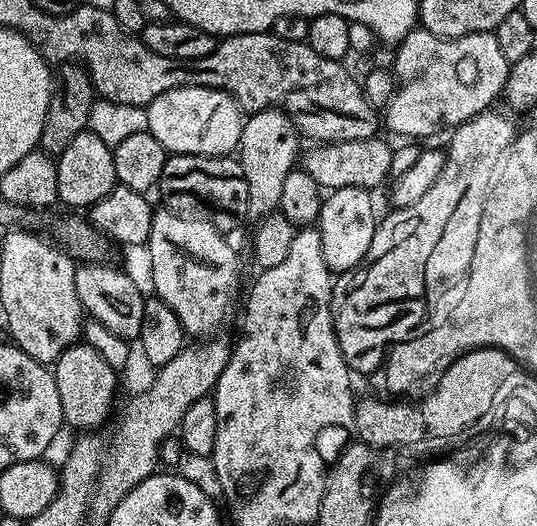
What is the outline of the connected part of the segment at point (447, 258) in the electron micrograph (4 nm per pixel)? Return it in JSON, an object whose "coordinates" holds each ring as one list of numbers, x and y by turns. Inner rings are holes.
{"coordinates":[[488,108,479,113,475,118,469,119,467,122,462,122,460,126,454,127,450,131,451,143,445,146,445,157,443,160,443,167,441,172,437,176,437,180,433,180,433,184,423,193,421,200,417,200,417,204,409,204,408,206,401,206,392,209,391,215,387,219,380,221,376,225,373,232,373,244,369,244,369,252,365,252,365,256,360,262,355,265,352,270,342,271,334,279,331,287,331,316,335,320,335,335,339,341,339,347,343,353,343,359,347,362,347,369,359,374,371,374,380,369,385,362,385,351,394,346,397,342,404,342,410,338,415,338,415,324,421,320,421,314,423,316,429,316,429,306,425,306,427,302,423,300,423,294,427,292,429,296,429,290,439,290,439,288,445,288,449,286,451,282,455,282,457,278,464,278,467,274,467,269,471,266,473,260,473,252,475,251,475,244,477,242,477,228,481,222,481,212,483,211,483,205,485,204,485,196,487,190,491,186,491,179,495,177,497,173,497,167,500,165,505,148,509,148,509,144,515,139,517,133,517,125,507,114,502,114,501,111,495,110,496,108]]}

